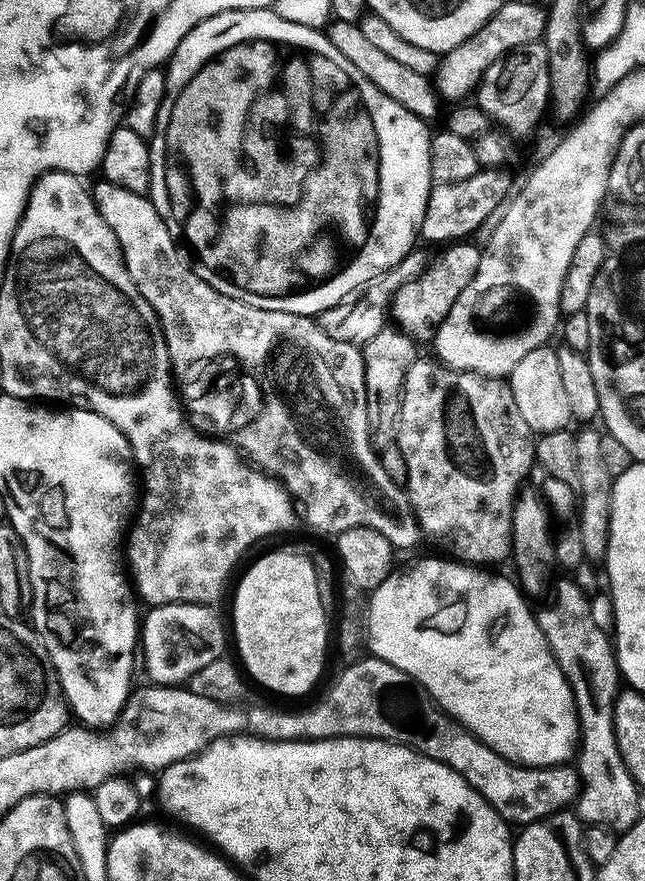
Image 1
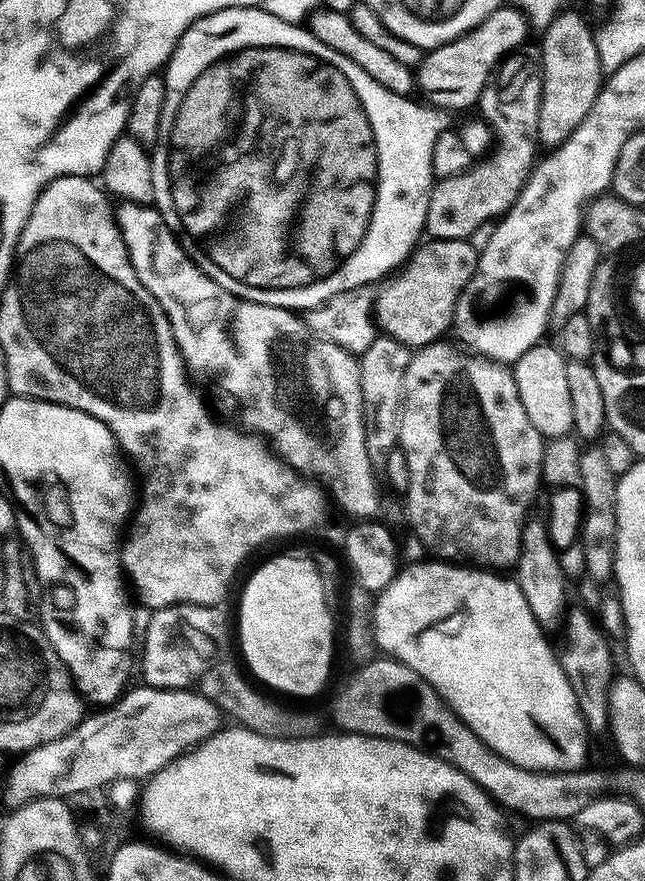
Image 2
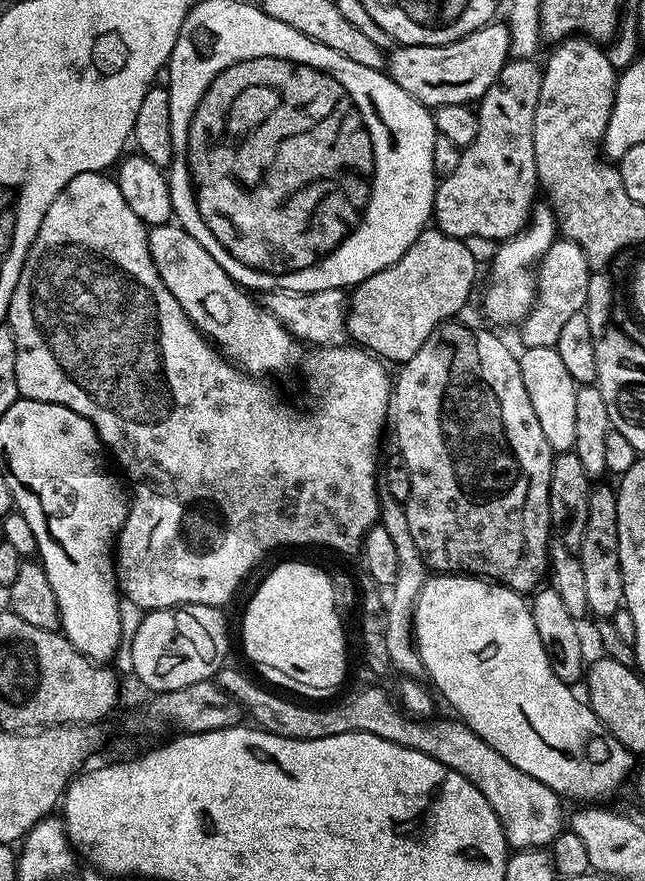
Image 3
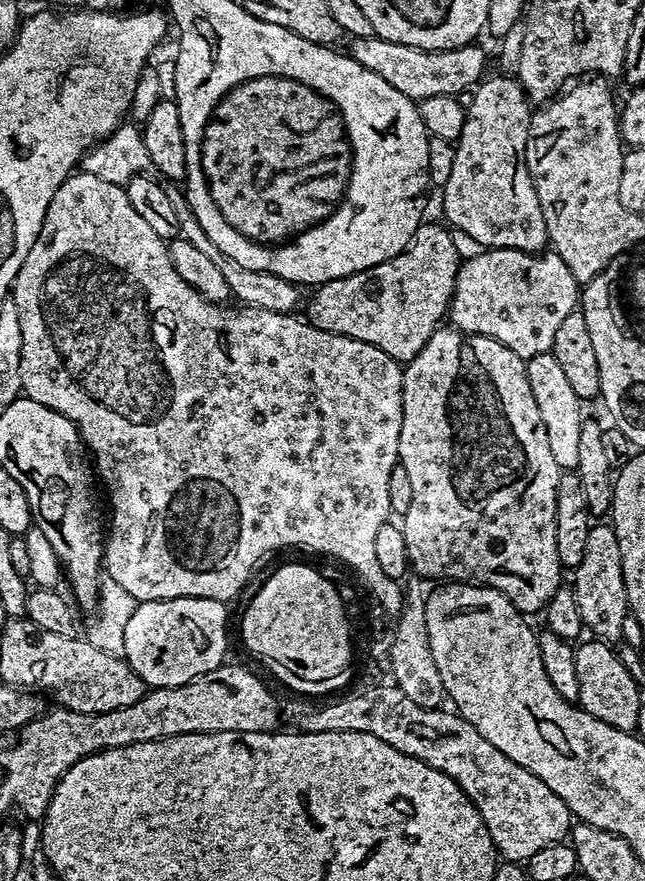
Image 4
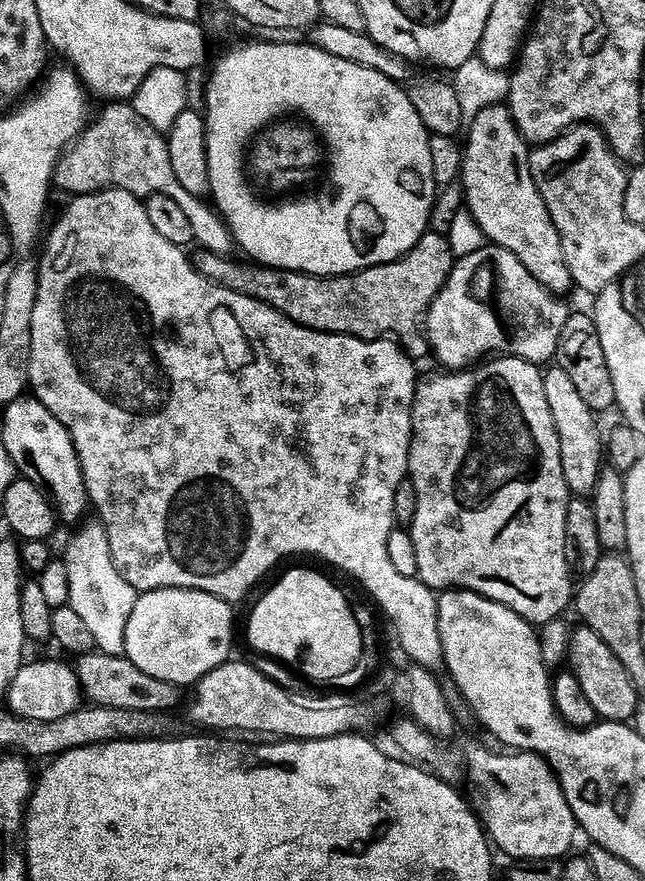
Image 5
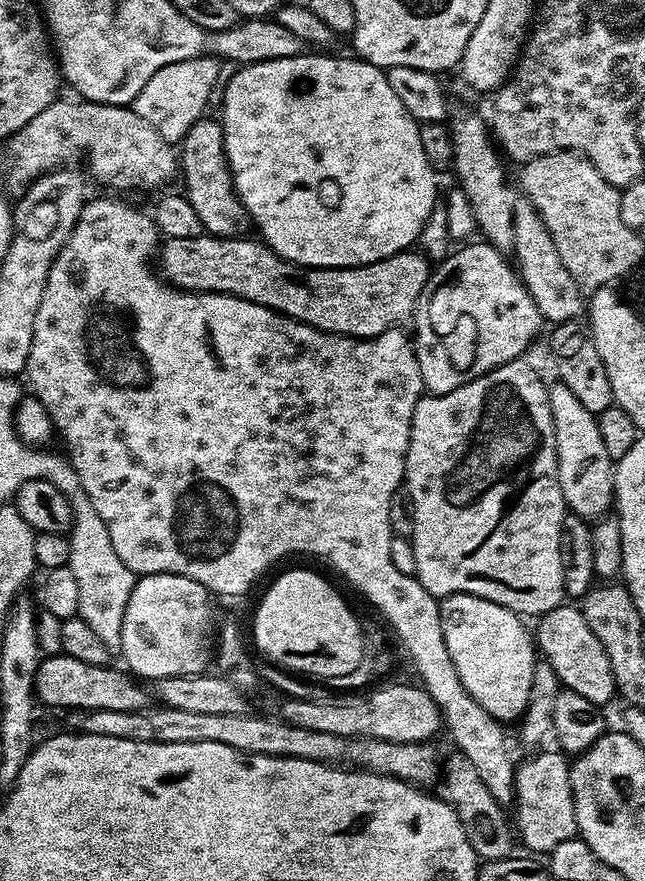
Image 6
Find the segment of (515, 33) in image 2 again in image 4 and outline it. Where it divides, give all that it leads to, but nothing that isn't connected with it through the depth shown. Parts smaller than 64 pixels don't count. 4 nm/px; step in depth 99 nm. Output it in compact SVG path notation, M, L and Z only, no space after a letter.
M375 34L355 37L351 43L351 60L358 62L361 68L370 70L378 78L382 78L384 83L392 87L393 92L406 94L408 100L417 102L426 98L434 98L435 95L440 94L459 97L460 92L466 91L465 93L467 93L469 90L475 89L485 75L484 67L488 64L483 50L476 48L475 43L437 52L406 46L402 42L383 40Z

